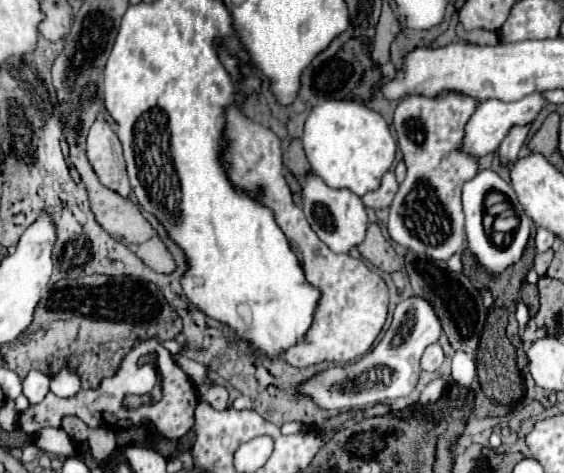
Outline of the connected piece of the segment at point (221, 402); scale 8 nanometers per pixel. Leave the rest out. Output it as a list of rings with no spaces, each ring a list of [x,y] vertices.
[[[212,384],[212,386],[196,386],[200,400],[208,402],[216,410],[226,410],[228,408],[228,392],[224,386]]]

